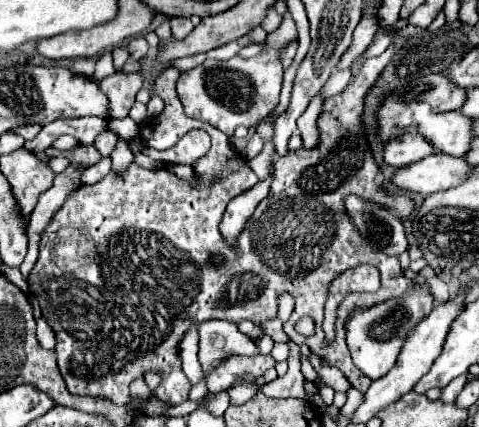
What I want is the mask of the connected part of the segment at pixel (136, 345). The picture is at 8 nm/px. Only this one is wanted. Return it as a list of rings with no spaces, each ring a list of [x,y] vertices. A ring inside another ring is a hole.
[[[405,26],[403,30],[399,30],[395,42],[381,56],[367,60],[361,72],[357,74],[355,82],[347,86],[343,94],[329,98],[323,104],[323,110],[317,122],[319,144],[311,150],[299,148],[295,152],[289,152],[283,158],[277,158],[271,192],[265,200],[261,200],[255,214],[247,220],[243,232],[239,234],[233,246],[227,244],[227,240],[221,236],[219,222],[225,214],[227,202],[239,196],[241,192],[249,190],[257,182],[257,176],[247,168],[245,160],[239,158],[239,154],[233,150],[229,138],[223,132],[215,130],[215,126],[211,124],[191,120],[183,114],[181,102],[175,92],[179,70],[165,68],[165,72],[161,72],[161,76],[155,80],[155,94],[163,98],[165,110],[159,116],[147,118],[141,122],[141,140],[151,148],[166,150],[174,146],[176,144],[174,141],[187,134],[189,130],[195,130],[195,128],[205,130],[211,136],[211,150],[197,164],[193,164],[195,172],[201,178],[201,184],[197,188],[191,188],[187,182],[177,178],[165,167],[143,170],[141,166],[131,162],[131,166],[123,174],[109,172],[103,180],[99,180],[93,186],[87,186],[87,184],[79,186],[75,192],[69,194],[65,204],[55,212],[55,216],[43,230],[41,242],[39,242],[39,258],[27,280],[29,290],[37,296],[41,304],[43,318],[55,332],[57,364],[71,394],[107,396],[117,406],[129,406],[131,382],[137,378],[145,378],[147,372],[155,372],[161,376],[161,384],[155,388],[155,396],[171,406],[177,406],[189,398],[189,390],[191,390],[191,382],[181,368],[181,356],[179,356],[179,344],[185,332],[191,326],[203,324],[205,320],[229,320],[233,324],[241,324],[243,320],[251,320],[259,324],[273,320],[277,312],[277,294],[281,292],[289,292],[295,298],[294,311],[289,320],[283,324],[284,332],[291,338],[290,340],[297,345],[306,344],[313,354],[321,356],[331,366],[337,366],[347,376],[353,388],[365,392],[371,386],[371,380],[353,364],[345,344],[343,324],[349,314],[347,302],[339,308],[339,318],[335,322],[335,340],[329,344],[325,344],[323,326],[321,326],[323,304],[325,304],[325,292],[329,282],[337,278],[343,270],[359,264],[373,264],[381,272],[383,302],[389,298],[399,298],[413,284],[403,276],[399,258],[373,252],[367,246],[367,240],[363,240],[363,236],[355,230],[355,224],[351,222],[345,210],[345,198],[355,194],[367,202],[375,202],[387,208],[389,212],[395,212],[399,218],[411,218],[411,214],[417,208],[415,200],[411,200],[409,196],[393,194],[391,190],[383,188],[377,182],[377,176],[381,170],[367,142],[361,116],[365,110],[365,96],[381,76],[385,66],[391,62],[397,50],[401,50],[411,38],[419,34],[425,34],[425,30],[419,26]],[[131,182],[141,184],[141,188],[131,188]],[[123,184],[127,186],[129,194],[123,194]],[[211,254],[223,254],[225,264],[221,268],[213,266],[209,262]],[[301,316],[311,316],[315,320],[315,326],[317,326],[315,336],[304,338],[295,331],[294,325]]]

